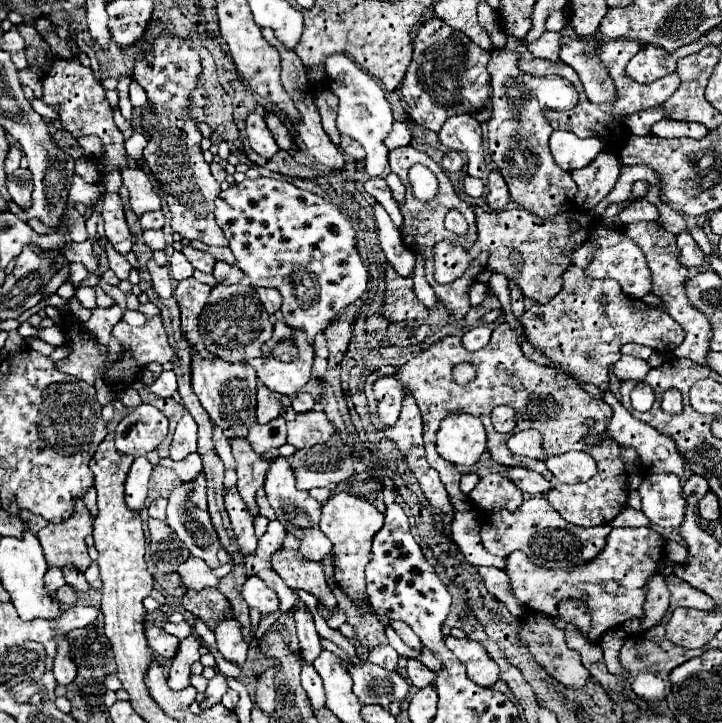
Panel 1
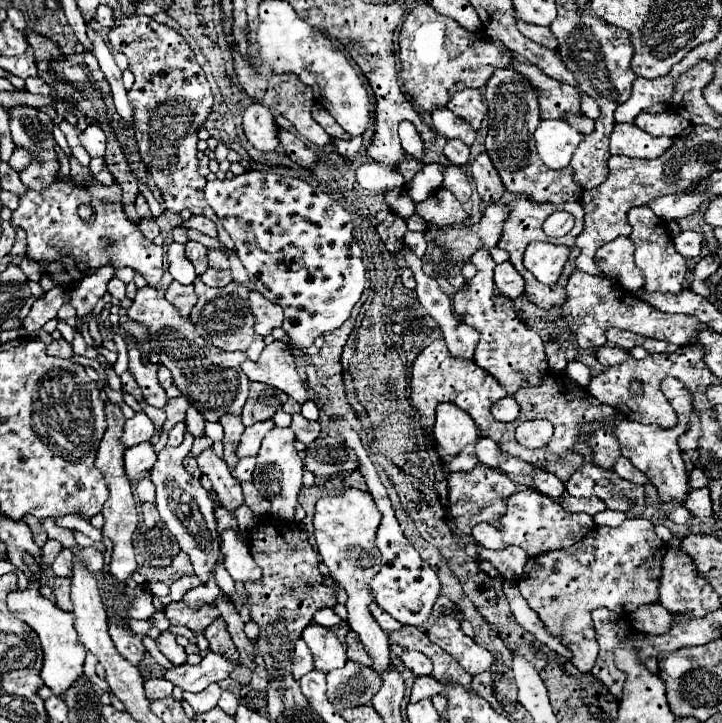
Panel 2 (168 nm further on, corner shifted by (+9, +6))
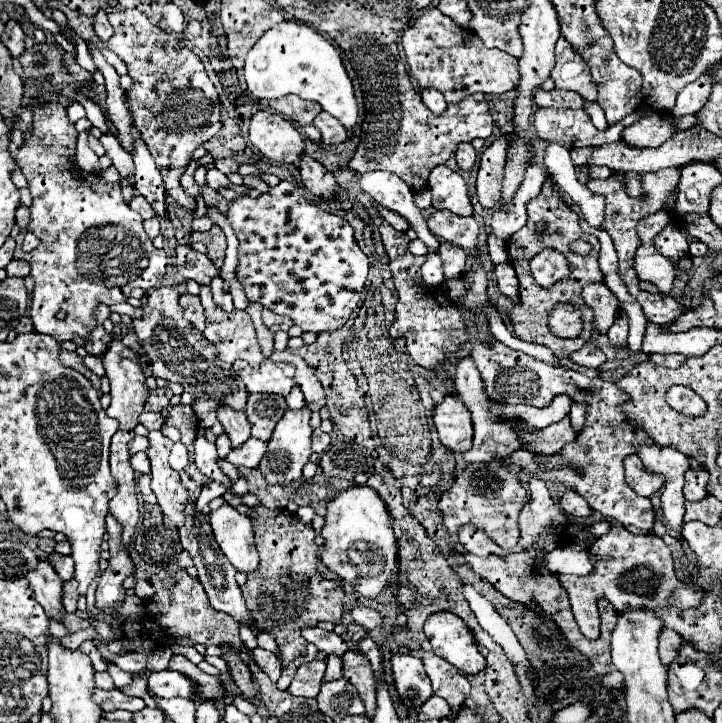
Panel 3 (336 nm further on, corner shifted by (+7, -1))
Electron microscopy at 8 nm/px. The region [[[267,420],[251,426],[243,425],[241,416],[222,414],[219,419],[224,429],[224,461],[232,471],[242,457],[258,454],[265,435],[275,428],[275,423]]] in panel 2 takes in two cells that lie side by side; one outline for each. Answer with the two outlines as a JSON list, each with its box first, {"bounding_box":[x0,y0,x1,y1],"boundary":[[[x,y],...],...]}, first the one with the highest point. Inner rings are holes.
[{"bounding_box":[219,413,245,471],"boundary":[[[230,413],[222,414],[219,423],[224,429],[224,439],[222,440],[224,444],[224,461],[232,471],[240,459],[236,451],[245,425],[243,425],[241,416],[233,416]]]},{"bounding_box":[236,420,276,458],"boundary":[[[267,420],[255,423],[251,426],[245,426],[245,429],[243,430],[243,433],[240,437],[239,446],[236,451],[237,456],[243,458],[258,454],[265,435],[267,435],[267,433],[273,430],[276,426],[273,422],[274,421],[272,420]]]}]

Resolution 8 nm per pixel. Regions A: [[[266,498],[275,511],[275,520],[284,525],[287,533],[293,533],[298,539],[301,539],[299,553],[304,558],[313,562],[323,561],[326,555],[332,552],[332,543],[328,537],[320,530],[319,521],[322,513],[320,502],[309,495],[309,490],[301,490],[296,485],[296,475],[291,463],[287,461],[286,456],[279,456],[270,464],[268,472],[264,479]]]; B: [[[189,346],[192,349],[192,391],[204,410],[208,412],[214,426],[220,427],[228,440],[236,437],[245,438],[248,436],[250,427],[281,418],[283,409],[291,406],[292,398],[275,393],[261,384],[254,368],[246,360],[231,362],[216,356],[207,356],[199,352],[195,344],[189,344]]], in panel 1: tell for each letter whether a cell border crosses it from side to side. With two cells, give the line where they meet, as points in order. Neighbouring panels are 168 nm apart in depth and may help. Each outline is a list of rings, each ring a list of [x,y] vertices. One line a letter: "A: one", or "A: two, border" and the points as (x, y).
A: one
B: two, border (259, 382), (256, 386), (255, 404), (257, 423)

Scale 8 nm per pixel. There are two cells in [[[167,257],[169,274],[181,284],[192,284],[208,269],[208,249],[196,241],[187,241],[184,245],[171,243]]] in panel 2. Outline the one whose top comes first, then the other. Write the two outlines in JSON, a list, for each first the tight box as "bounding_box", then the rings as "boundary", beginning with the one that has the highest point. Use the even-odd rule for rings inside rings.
[{"bounding_box":[184,241,208,276],"boundary":[[[187,241],[184,244],[186,260],[193,264],[197,276],[200,276],[208,269],[208,249],[196,241]]]},{"bounding_box":[167,242,198,284],"boundary":[[[173,242],[167,250],[168,271],[173,276],[174,281],[181,284],[192,284],[198,277],[193,264],[186,260],[185,247],[183,244]]]}]

